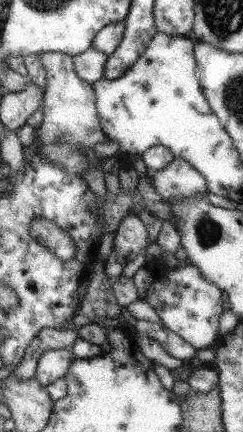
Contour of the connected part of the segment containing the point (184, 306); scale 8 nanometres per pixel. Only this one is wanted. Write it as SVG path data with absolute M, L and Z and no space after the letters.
M148 259L132 278L140 300L155 309L160 321L186 343L196 350L204 350L218 339L218 319L227 309L222 307L222 288L204 279L190 260L180 260L178 266L168 268L164 260Z

